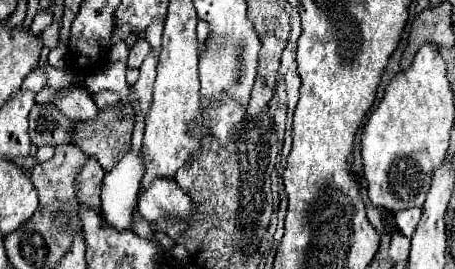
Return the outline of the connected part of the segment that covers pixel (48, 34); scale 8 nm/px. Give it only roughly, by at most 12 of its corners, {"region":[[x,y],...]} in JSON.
{"region":[[61,21],[53,23],[41,33],[45,47],[53,49],[59,43]]}

